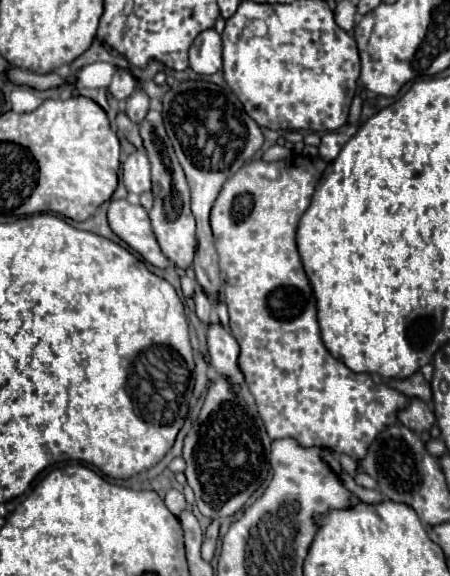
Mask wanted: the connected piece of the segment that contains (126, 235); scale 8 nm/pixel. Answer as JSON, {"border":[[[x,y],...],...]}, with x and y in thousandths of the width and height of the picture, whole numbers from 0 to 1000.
{"border":[[[247,347],[238,365],[247,399],[282,420],[300,438],[309,438],[331,458],[349,465],[371,465],[376,451],[362,444],[344,406],[336,399],[336,382],[318,358],[296,358],[282,347]]]}

